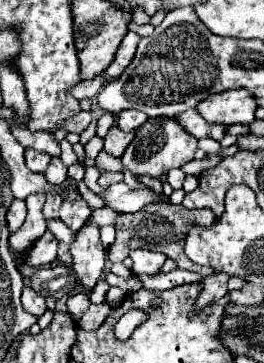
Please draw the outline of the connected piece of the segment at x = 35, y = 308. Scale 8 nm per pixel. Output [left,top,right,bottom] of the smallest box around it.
[22,288,46,316]

